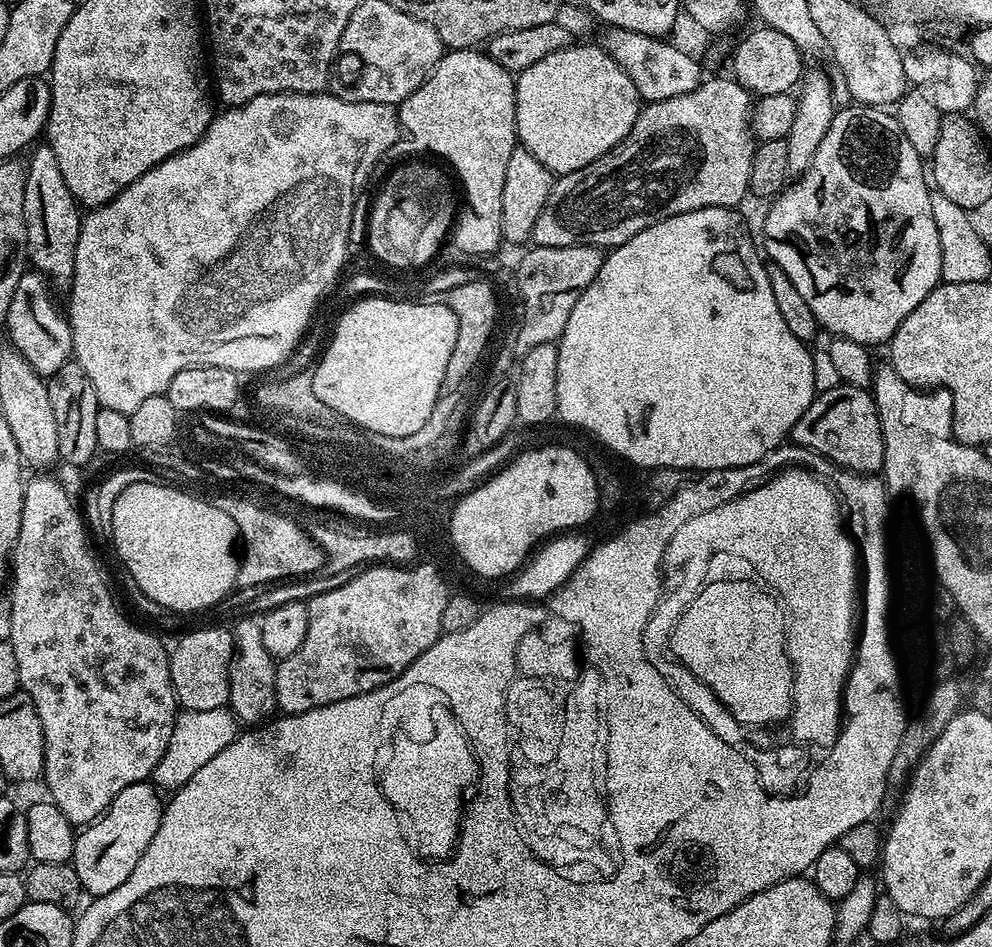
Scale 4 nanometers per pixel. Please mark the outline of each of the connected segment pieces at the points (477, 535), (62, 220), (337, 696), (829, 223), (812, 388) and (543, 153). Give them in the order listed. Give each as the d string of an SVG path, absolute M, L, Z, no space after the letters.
M538 449L525 456L521 451L508 462L504 476L488 476L458 506L455 534L459 549L474 565L472 572L477 577L486 570L515 573L545 538L575 530L576 520L592 512L592 500L596 500L592 476L572 452Z
M49 144L37 145L26 164L24 217L26 242L31 267L39 272L53 289L67 289L74 276L74 258L78 250L81 205L73 198L72 191L58 167L58 160Z
M368 566L356 575L348 578L353 580L329 592L320 592L307 601L310 626L306 626L306 639L294 654L276 665L276 706L281 713L314 710L383 688L391 680L400 679L400 675L440 639L442 610L446 610L450 589L440 581L439 571L414 572L398 566Z
M851 106L833 115L830 128L822 138L822 146L818 146L818 154L814 154L812 167L802 173L795 182L789 183L779 196L771 201L772 209L764 220L764 244L768 247L767 259L781 268L794 282L795 288L802 293L804 299L814 310L814 318L821 329L832 328L831 335L842 339L852 339L865 346L891 341L893 332L902 321L919 306L930 293L941 283L942 246L939 244L938 227L935 226L934 213L931 209L933 195L929 192L928 176L923 157L914 150L904 134L895 115L885 109L871 106Z
M703 208L702 210L694 210L693 212L683 212L677 216L666 218L662 222L658 222L649 228L641 228L640 231L631 233L623 242L617 243L616 248L611 253L605 255L602 266L598 270L598 274L594 278L594 282L590 282L590 286L586 286L586 290L578 298L578 302L574 302L574 310L570 310L570 322L566 322L566 330L558 341L560 353L558 354L558 367L560 367L560 408L563 416L568 416L570 422L575 424L588 424L592 427L592 432L600 432L603 440L616 440L616 448L624 448L624 452L628 456L640 456L642 462L668 462L668 460L698 460L698 464L715 464L715 465L737 465L744 467L750 462L758 462L766 454L770 454L775 448L780 447L791 437L794 422L798 422L798 418L802 418L802 414L806 414L806 410L812 405L813 400L818 395L818 387L816 388L816 364L812 361L812 356L807 352L805 341L794 338L794 334L790 334L786 322L782 318L782 313L778 310L778 306L774 303L774 294L770 290L770 278L764 269L765 261L760 260L760 256L756 253L756 248L752 245L752 240L748 237L748 232L744 229L744 224L740 221L739 211L731 208Z
M573 43L515 77L519 143L553 174L582 170L630 134L642 101L634 82L599 43Z

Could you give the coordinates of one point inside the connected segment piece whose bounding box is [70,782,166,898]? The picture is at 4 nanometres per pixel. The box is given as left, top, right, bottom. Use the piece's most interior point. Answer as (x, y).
(104, 855)

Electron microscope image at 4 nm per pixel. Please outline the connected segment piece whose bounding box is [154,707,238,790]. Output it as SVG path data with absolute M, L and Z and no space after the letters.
M227 707L214 710L184 710L176 717L176 725L170 734L170 742L166 746L166 754L158 762L154 780L161 789L175 790L181 788L214 754L218 754L226 746L235 742L238 735L238 721Z

